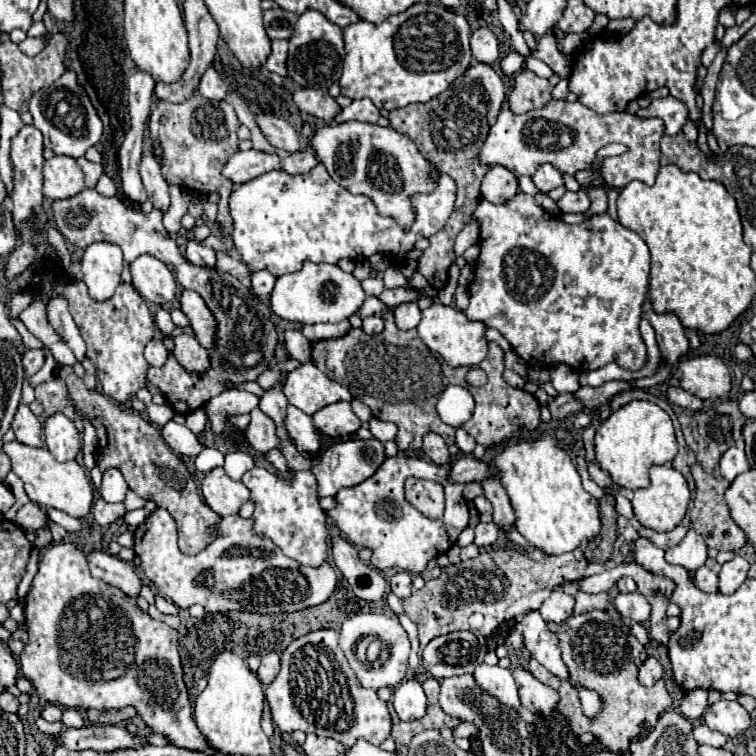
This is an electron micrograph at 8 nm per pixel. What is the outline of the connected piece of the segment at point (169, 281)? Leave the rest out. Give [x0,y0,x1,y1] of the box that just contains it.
[131,254,177,304]

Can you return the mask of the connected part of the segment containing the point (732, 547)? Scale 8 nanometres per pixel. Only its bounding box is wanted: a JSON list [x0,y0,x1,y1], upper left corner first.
[691,464,747,552]

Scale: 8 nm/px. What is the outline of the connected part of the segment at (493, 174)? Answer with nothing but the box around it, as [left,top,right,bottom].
[481,166,517,204]

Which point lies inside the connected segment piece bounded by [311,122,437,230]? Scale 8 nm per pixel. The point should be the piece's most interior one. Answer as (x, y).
(366, 159)

